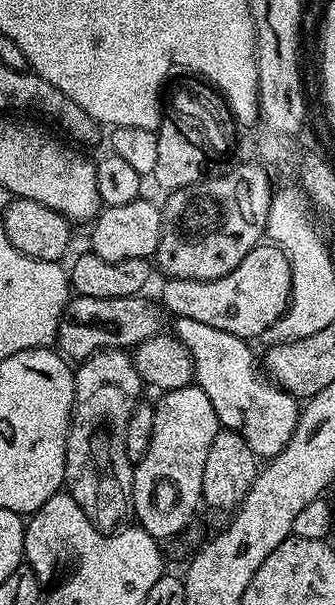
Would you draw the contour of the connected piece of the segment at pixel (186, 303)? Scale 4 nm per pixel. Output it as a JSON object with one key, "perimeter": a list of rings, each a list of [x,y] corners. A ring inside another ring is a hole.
{"perimeter":[[[260,242],[228,274],[215,280],[163,279],[160,304],[174,318],[193,318],[243,338],[261,337],[290,305],[290,263],[273,242]]]}

